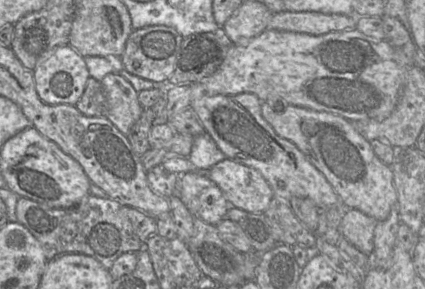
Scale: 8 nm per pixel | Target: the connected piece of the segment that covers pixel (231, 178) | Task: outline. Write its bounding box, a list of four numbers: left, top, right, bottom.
[200,159,274,213]

